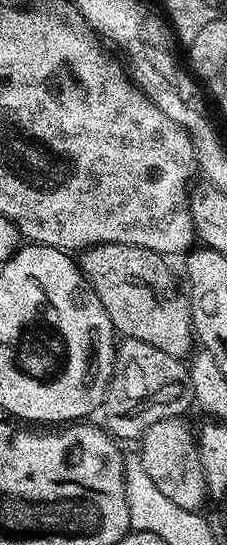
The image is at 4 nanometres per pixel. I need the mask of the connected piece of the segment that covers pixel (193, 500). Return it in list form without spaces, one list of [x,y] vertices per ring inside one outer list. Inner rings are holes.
[[[184,418],[155,421],[151,429],[147,429],[139,440],[139,454],[143,469],[147,469],[147,477],[151,477],[155,489],[163,493],[179,509],[201,511],[206,506],[205,474],[201,458],[197,452],[195,431],[185,424]]]

